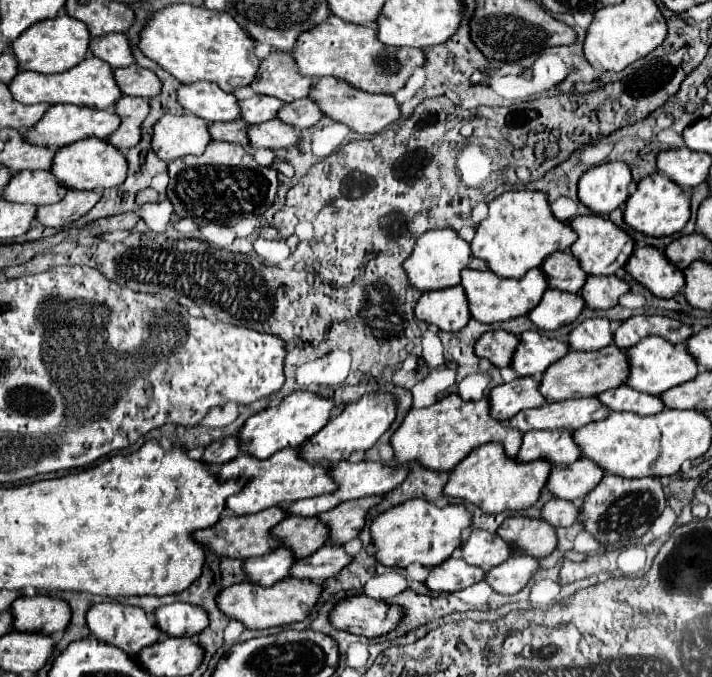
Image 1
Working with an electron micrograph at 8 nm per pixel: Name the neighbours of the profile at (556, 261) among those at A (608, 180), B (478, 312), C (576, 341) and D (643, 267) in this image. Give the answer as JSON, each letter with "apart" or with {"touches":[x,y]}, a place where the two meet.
{"A":"apart","B":{"touches":[544,276]},"C":"apart","D":"apart"}

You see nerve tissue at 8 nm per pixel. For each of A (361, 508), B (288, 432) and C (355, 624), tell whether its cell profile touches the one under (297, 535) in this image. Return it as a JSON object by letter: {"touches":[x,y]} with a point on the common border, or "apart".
{"A":{"touches":[327,527]},"B":"apart","C":"apart"}

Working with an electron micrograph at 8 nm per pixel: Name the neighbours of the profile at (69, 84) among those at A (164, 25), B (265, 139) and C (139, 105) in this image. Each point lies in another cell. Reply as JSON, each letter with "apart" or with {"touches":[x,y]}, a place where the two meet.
{"A":"apart","B":"apart","C":{"touches":[116,102]}}

